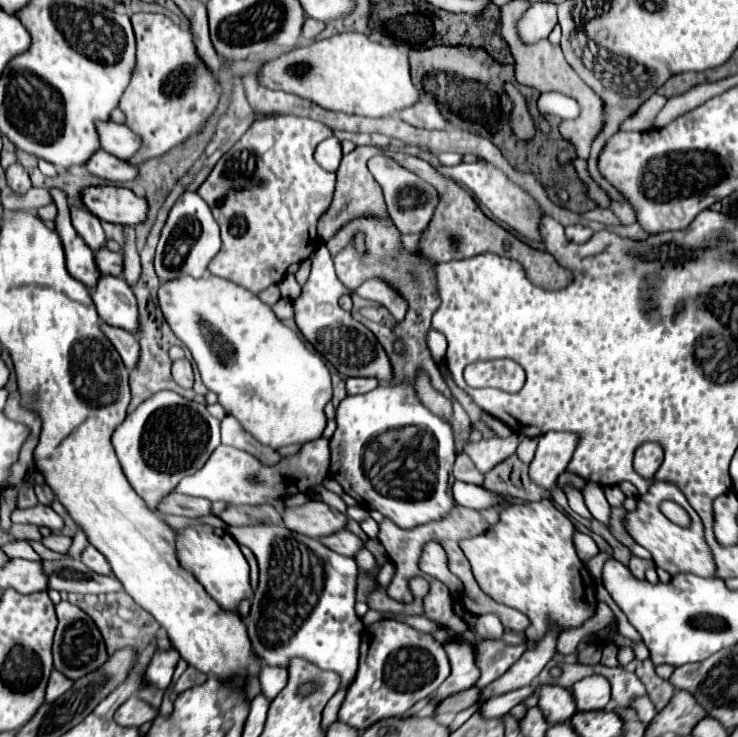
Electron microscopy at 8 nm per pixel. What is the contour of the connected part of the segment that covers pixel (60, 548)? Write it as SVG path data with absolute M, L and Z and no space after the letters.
M52 535L52 541L42 541L42 545L46 545L50 551L56 551L56 553L66 553L70 543L72 539L64 535Z

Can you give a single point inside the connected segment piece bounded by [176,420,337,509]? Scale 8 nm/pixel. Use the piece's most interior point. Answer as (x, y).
(237, 478)

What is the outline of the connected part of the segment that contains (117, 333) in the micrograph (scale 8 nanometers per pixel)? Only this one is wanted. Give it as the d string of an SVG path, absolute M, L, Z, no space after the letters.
M102 323L100 327L104 331L104 335L110 339L110 343L116 347L116 351L120 353L124 365L128 369L136 367L138 357L140 357L140 345L136 341L136 337L130 331L124 331L120 327L108 327L106 323Z

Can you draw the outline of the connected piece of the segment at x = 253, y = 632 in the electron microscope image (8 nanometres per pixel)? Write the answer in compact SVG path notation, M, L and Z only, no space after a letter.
M250 525L226 529L240 545L246 545L258 559L260 585L252 599L250 615L246 617L248 635L254 653L268 665L288 667L290 657L302 657L324 671L336 671L342 677L342 687L350 685L358 669L360 635L364 631L362 621L354 613L356 601L356 577L358 565L354 559L336 555L324 547L318 539L288 531L284 525Z

